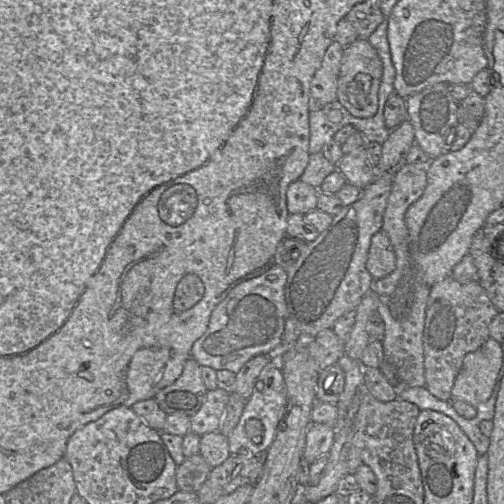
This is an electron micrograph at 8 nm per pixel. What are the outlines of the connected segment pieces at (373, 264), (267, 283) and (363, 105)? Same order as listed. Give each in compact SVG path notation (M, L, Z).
M379 231L373 235L366 262L367 271L374 280L388 276L396 265L396 255L389 237Z
M272 265L261 275L233 288L212 311L205 333L192 346L191 358L195 359L200 366L208 366L215 371L226 369L236 374L246 362L256 356L279 353L283 342L285 321L289 316L285 300L286 281L287 270Z
M357 38L343 49L336 99L352 116L358 118L374 116L378 110L378 91L382 72L382 62L375 48L367 39Z

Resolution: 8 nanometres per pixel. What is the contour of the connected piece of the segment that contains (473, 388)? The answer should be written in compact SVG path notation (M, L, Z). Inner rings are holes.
M489 338L480 348L465 355L452 387L452 397L474 407L487 401L503 363L501 344Z

